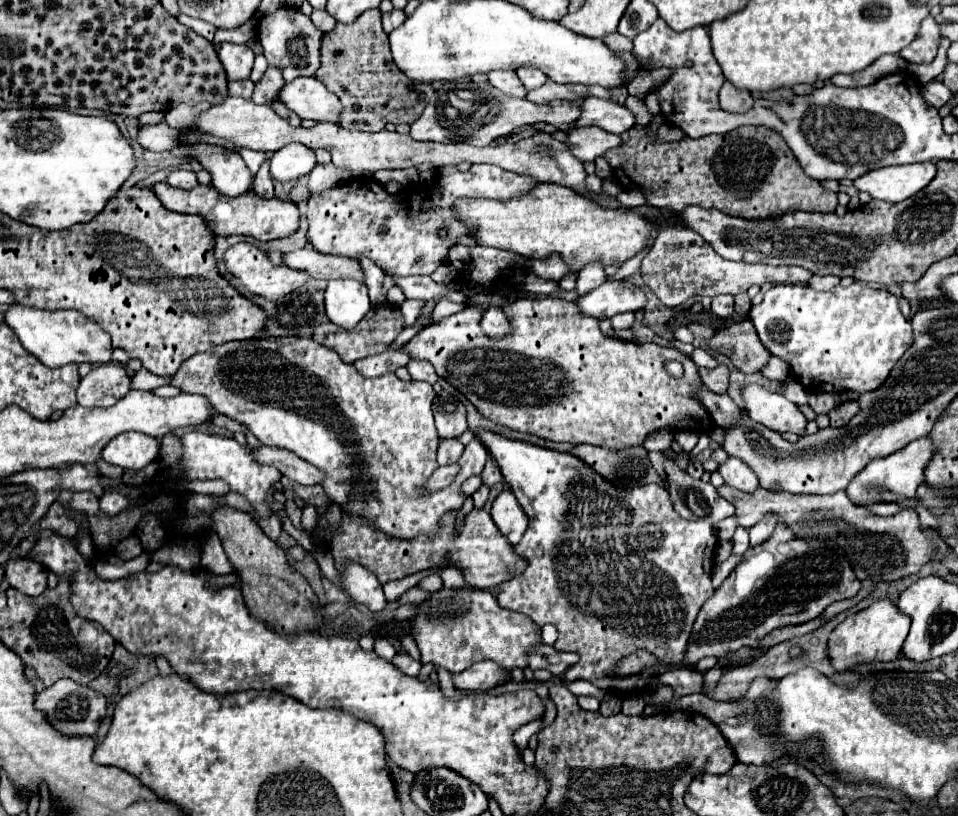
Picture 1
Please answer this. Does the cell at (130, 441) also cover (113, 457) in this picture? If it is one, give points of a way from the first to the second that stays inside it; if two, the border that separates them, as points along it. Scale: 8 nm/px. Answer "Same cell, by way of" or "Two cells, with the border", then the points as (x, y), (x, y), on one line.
Same cell, by way of (124, 449)

